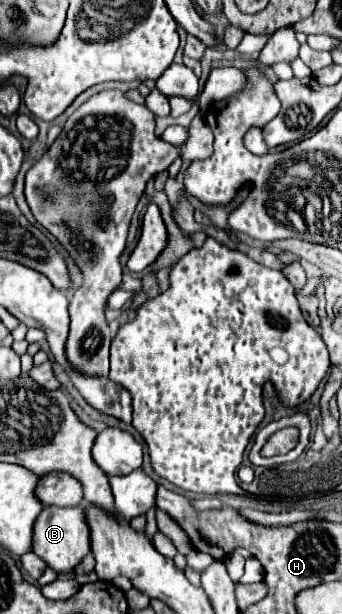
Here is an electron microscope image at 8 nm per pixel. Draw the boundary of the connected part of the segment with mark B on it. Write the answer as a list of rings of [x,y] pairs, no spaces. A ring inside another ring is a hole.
[[[82,505],[78,507],[44,507],[34,523],[34,547],[32,551],[40,555],[48,567],[58,573],[72,571],[88,553],[90,553],[90,527],[86,523],[86,511]]]

